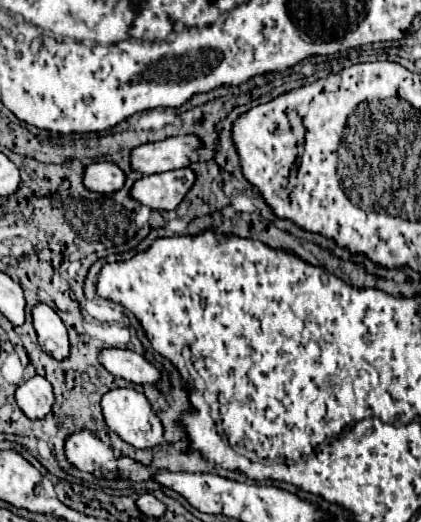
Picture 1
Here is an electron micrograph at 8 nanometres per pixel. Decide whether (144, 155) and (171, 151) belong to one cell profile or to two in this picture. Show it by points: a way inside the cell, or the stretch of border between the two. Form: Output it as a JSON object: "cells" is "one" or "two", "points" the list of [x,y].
{"cells":"one","points":[[158,154]]}

